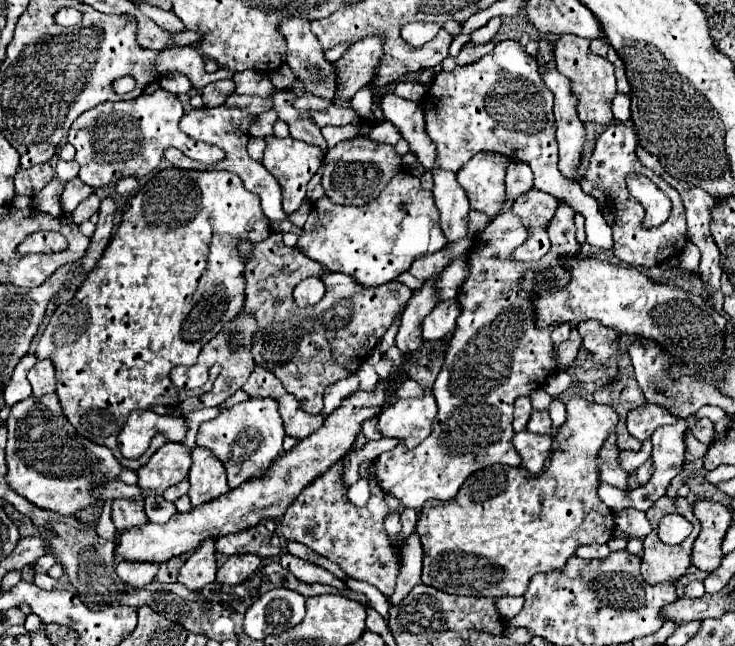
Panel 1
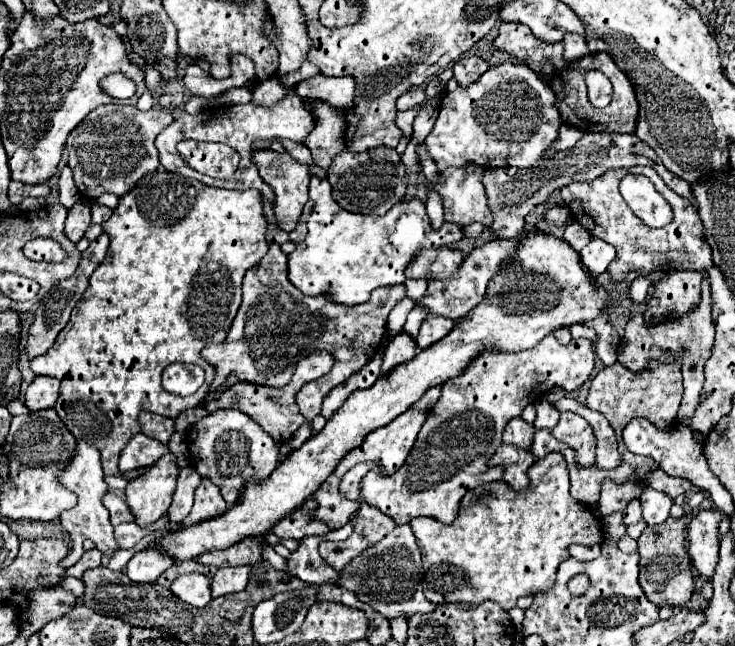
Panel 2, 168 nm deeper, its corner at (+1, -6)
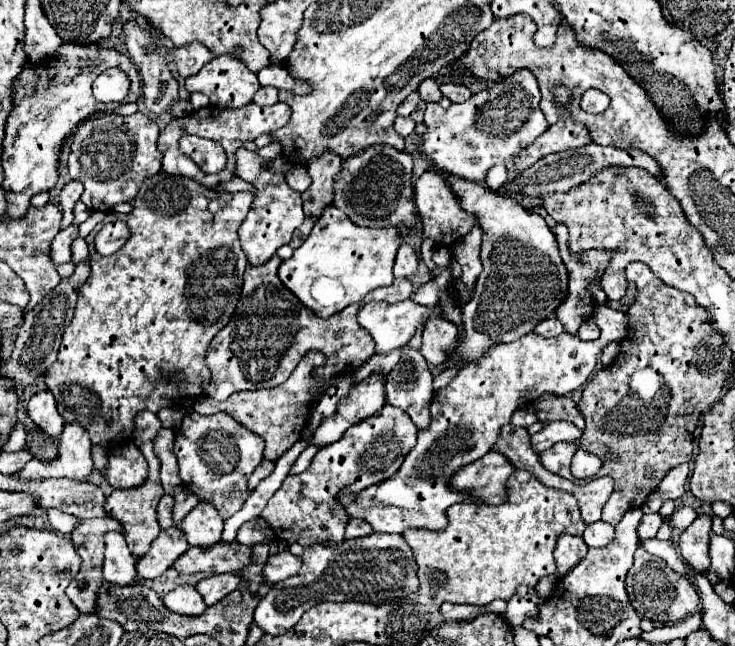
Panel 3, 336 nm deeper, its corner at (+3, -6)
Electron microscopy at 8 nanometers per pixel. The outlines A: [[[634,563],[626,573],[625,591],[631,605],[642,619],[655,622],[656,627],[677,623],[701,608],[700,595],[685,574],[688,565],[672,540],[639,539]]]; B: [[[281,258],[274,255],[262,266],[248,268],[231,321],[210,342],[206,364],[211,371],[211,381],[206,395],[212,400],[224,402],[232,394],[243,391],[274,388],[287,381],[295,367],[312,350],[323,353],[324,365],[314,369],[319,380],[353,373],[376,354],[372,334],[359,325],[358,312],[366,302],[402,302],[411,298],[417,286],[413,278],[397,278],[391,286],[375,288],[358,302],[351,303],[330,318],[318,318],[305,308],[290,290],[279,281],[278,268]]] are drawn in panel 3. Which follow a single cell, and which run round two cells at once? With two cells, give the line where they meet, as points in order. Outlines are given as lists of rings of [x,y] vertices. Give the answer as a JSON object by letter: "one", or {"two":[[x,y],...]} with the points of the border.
{"A":{"two":[[639,545],[651,554],[661,557],[672,568],[684,575]]},"B":"one"}

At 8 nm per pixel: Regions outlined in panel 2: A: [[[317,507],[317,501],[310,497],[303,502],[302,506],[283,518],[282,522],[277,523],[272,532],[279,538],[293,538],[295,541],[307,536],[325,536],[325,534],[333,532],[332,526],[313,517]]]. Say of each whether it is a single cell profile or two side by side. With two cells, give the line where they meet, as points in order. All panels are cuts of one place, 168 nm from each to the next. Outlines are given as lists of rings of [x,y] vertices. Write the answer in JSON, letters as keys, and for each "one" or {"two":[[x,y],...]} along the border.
{"A":"one"}

